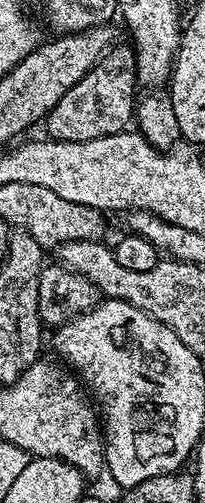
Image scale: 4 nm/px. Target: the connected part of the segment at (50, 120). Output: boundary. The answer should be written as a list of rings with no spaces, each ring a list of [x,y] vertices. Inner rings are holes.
[[[114,46],[106,55],[94,65],[60,102],[56,102],[53,110],[46,115],[44,127],[45,135],[50,140],[64,143],[88,142],[90,139],[104,138],[106,135],[115,135],[125,132],[131,127],[135,119],[136,93],[134,88],[139,87],[138,71],[134,61],[133,47],[118,48]]]

